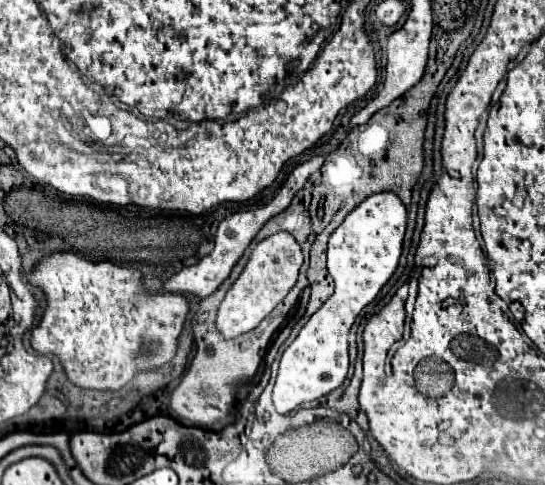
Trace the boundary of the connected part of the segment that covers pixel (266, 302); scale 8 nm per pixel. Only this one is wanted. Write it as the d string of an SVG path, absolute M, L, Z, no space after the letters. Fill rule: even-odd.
M279 232L263 242L257 244L253 250L253 258L249 258L245 270L237 278L237 282L229 288L225 300L221 302L221 308L217 312L217 328L225 338L237 338L255 326L271 314L271 310L287 296L287 292L295 286L299 268L303 264L301 246L289 232Z

